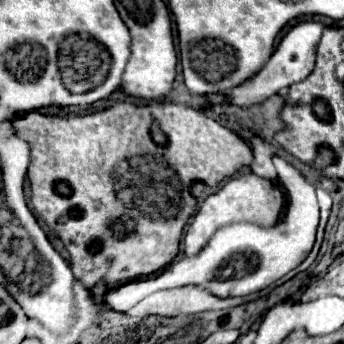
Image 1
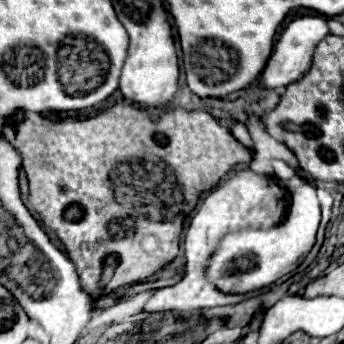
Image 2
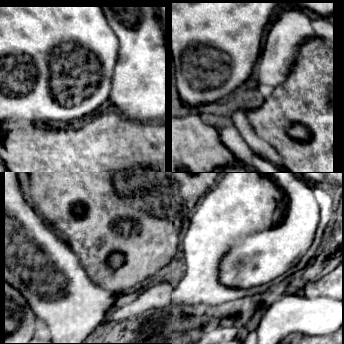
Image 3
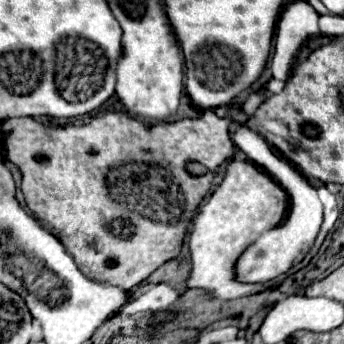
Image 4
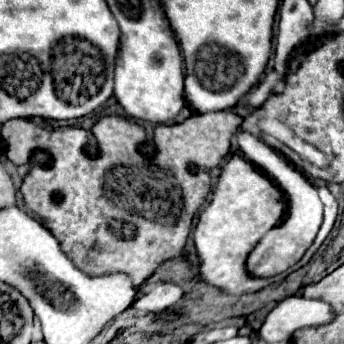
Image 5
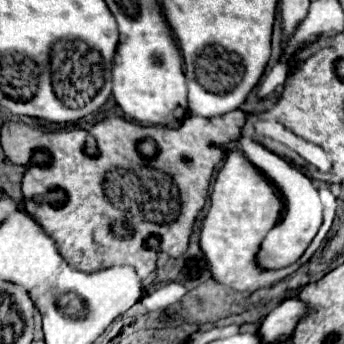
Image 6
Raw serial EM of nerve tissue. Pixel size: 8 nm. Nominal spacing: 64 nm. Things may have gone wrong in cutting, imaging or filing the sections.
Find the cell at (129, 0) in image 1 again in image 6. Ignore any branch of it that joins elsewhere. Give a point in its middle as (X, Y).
(148, 83)

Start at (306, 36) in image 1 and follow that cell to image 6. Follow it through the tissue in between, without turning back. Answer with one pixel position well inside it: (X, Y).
(295, 3)

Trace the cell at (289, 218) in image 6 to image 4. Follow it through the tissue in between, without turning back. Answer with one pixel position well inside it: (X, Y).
(275, 253)

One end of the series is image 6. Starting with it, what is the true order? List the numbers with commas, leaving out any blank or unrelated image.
6, 5, 4, 3, 2, 1

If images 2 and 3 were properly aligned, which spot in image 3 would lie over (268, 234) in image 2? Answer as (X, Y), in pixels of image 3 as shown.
(265, 234)

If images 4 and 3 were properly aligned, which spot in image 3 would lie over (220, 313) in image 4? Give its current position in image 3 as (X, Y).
(217, 313)

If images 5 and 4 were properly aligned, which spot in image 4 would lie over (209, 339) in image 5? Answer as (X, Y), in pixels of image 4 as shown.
(209, 339)

